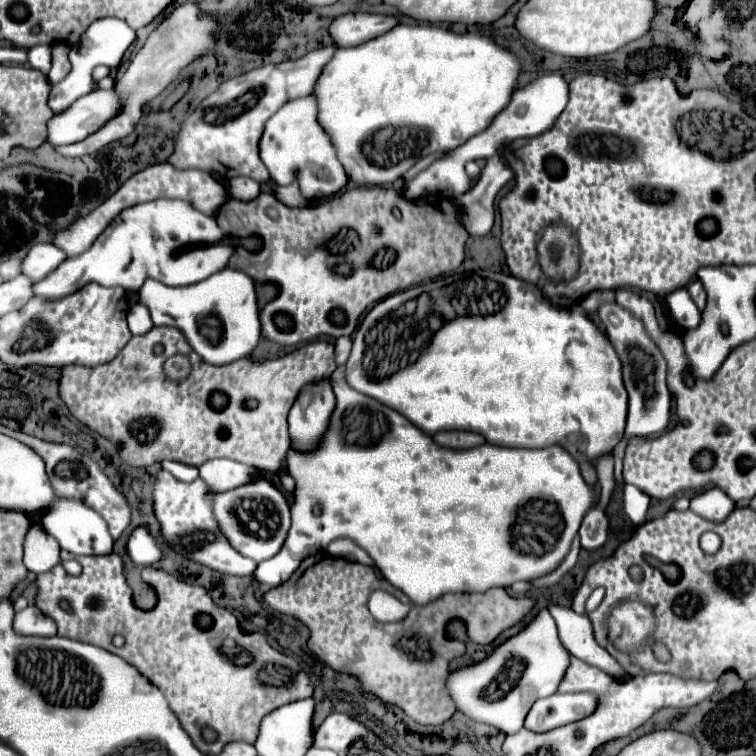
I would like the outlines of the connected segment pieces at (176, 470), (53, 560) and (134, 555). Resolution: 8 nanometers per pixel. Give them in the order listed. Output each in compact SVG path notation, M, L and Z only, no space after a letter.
M165 460L165 462L163 462L163 468L165 468L167 472L171 472L175 478L183 480L183 482L193 482L193 480L195 480L195 470L197 470L197 468L193 468L193 466Z
M35 524L25 538L23 564L33 574L45 574L59 564L59 544L39 524Z
M135 528L129 544L127 544L127 552L131 556L131 560L139 566L153 566L155 562L161 560L161 548L157 544L157 540L149 534L147 528Z

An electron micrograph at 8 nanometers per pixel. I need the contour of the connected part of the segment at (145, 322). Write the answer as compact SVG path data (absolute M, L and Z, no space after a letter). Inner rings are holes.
M141 302L131 306L127 322L129 322L129 330L131 330L133 336L141 336L141 334L145 334L145 332L149 332L153 328L153 320L149 316L149 310Z

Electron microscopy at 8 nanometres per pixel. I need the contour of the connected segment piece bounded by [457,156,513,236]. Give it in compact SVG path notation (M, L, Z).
M493 156L487 160L479 182L465 194L457 198L461 206L463 226L471 236L485 236L493 228L495 216L495 196L497 192L513 178L513 170L501 156Z

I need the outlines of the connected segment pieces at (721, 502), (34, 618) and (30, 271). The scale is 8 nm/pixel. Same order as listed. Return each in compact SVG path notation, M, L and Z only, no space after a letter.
M717 486L691 498L691 510L713 522L725 520L733 508L733 500L729 500L729 496L725 496L725 492L721 492Z
M27 606L25 610L15 612L13 628L17 634L25 634L25 636L55 636L57 634L55 622L49 616L45 616L37 606Z
M35 244L23 260L23 272L31 280L43 280L49 272L53 272L63 260L65 252L55 244Z

